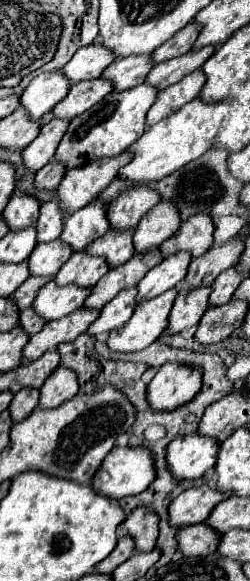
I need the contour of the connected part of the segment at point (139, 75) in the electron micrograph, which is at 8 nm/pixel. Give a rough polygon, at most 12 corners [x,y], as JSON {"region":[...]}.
{"region":[[150,55],[114,59],[102,73],[116,91],[144,83]]}

